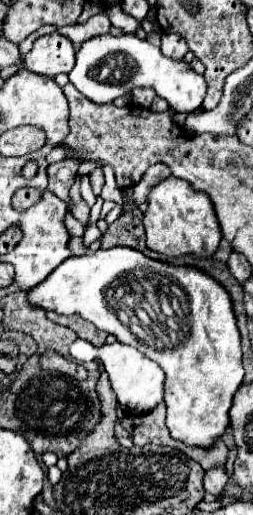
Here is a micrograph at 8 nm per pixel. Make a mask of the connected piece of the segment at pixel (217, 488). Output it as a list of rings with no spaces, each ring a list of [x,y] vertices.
[[[213,467],[213,469],[207,469],[205,471],[205,479],[203,479],[203,485],[205,485],[205,491],[219,497],[221,491],[225,489],[227,485],[227,479],[229,479],[229,473],[227,469],[223,467]]]

